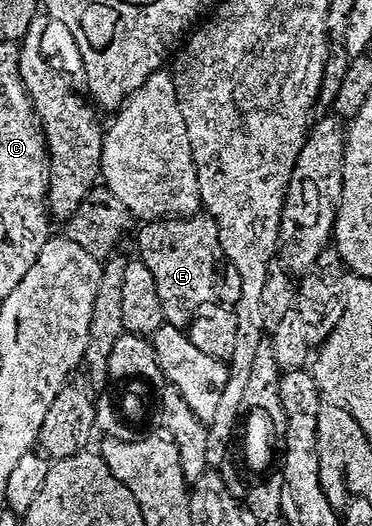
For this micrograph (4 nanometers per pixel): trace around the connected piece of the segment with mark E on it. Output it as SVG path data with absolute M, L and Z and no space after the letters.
M195 214L148 220L141 227L136 256L144 262L144 266L148 266L156 282L163 321L175 330L189 329L198 313L216 296L216 285L220 279L218 260L222 251L216 222L209 214Z

